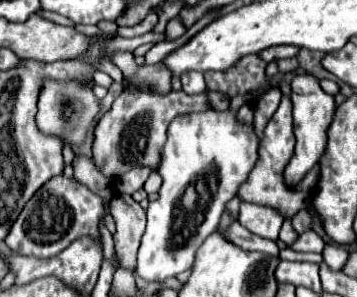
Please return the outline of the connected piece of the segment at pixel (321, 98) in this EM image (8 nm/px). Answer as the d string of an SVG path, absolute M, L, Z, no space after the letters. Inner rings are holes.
M296 75L292 81L292 105L294 105L294 135L296 135L296 149L290 163L284 169L286 185L298 185L304 175L320 161L326 143L328 143L328 125L334 117L334 97L324 93L318 85L314 75Z

